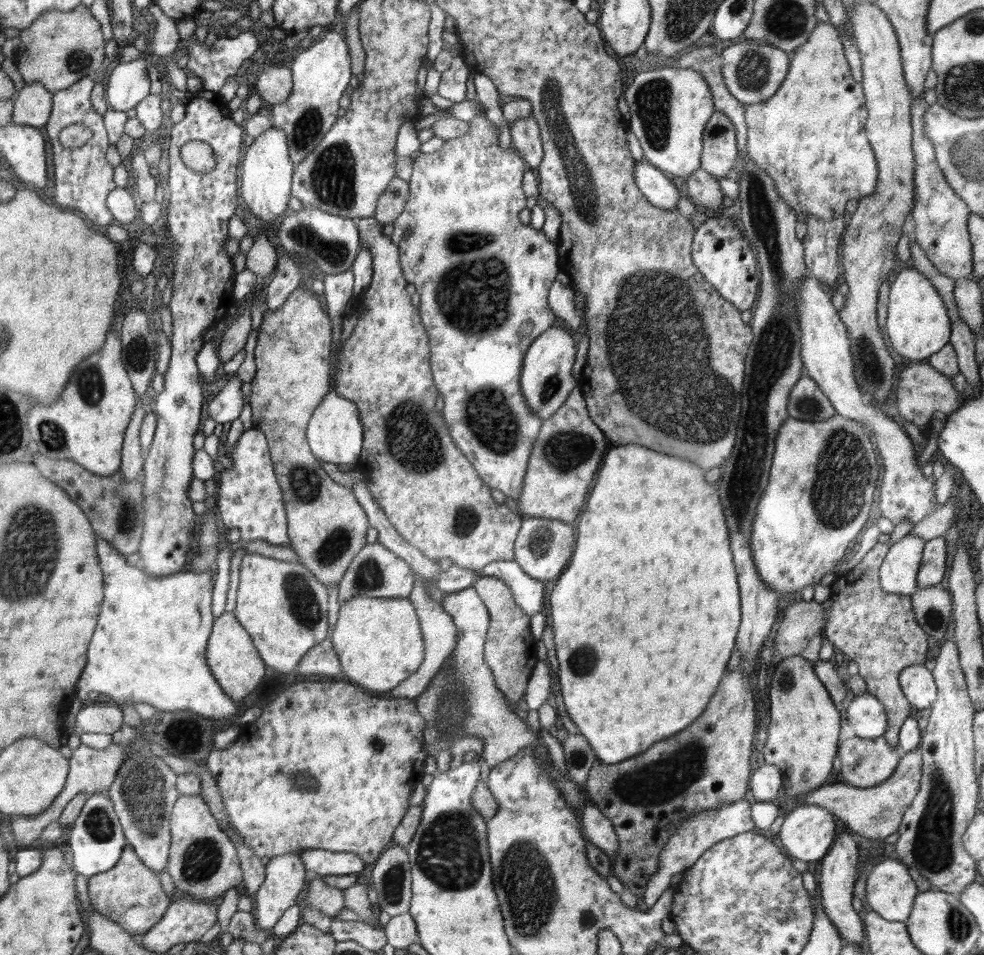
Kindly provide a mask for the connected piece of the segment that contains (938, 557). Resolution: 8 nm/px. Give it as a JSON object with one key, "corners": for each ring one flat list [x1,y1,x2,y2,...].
{"corners":[[944,537,925,542,917,576,917,588,939,585,946,574,946,541]]}

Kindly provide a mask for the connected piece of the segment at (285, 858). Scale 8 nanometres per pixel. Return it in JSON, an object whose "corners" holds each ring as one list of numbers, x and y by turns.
{"corners":[[282,854,280,856,270,857,265,866,265,879,252,896,256,900,255,924,258,928,272,930,284,912,297,902,299,892,302,892,304,886,308,883,309,873,305,870,302,859,297,854]]}

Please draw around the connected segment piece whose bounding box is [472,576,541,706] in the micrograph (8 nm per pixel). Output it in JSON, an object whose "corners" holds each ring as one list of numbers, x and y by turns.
{"corners":[[483,576,472,587,489,612,489,627,483,646,485,663,493,672,497,688,510,705,516,706,524,698,532,669,541,656,541,646,531,633,531,616,517,605,512,591,499,578]]}

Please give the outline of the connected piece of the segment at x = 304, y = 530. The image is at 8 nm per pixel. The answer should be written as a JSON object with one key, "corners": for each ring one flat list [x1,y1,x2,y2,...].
{"corners":[[300,286,274,312,266,311,262,316,254,359,256,373,251,381,252,393,247,398,252,416,250,428,260,430,267,440,273,469,283,494,287,514,287,535,289,546,298,555,299,562,325,587,339,584,346,569,367,543,367,530,371,527,362,505,354,493,345,486,334,482,322,468,321,462,312,454,306,437,307,425,312,413,331,387,332,361,336,331,326,314,321,298,312,290]]}

